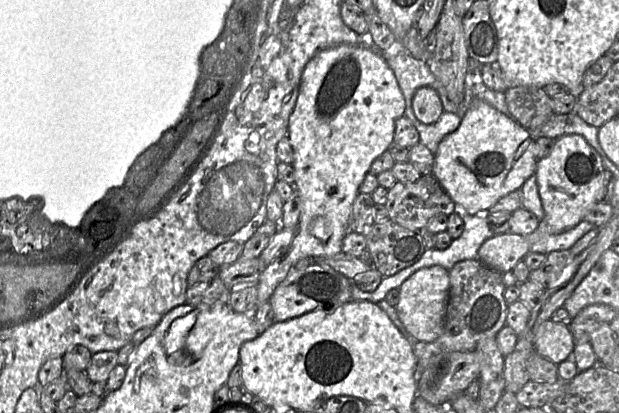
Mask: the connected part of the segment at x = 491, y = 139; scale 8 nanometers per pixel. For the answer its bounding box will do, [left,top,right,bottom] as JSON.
[432,99,537,215]

